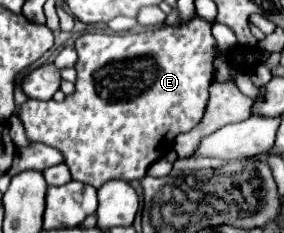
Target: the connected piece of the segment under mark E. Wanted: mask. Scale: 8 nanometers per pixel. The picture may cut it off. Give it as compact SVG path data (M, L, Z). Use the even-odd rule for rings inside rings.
M194 17L188 23L182 25L174 25L174 27L158 27L158 29L148 29L142 33L124 33L124 35L108 35L108 33L84 33L76 39L74 43L76 53L78 53L78 61L74 65L76 69L76 89L72 95L66 95L62 103L48 99L48 101L36 101L36 99L28 99L26 103L22 103L22 107L16 111L16 115L20 117L22 125L24 125L24 133L30 141L40 141L46 143L50 147L56 147L62 151L64 155L64 163L68 165L72 179L88 183L92 187L100 187L104 185L108 179L124 179L124 181L136 181L142 179L146 175L146 169L160 157L168 155L172 151L172 141L176 139L176 135L186 133L188 129L196 127L200 123L200 117L204 117L204 107L208 105L208 85L214 81L214 59L216 59L216 39L212 37L212 23L202 19L202 17Z

